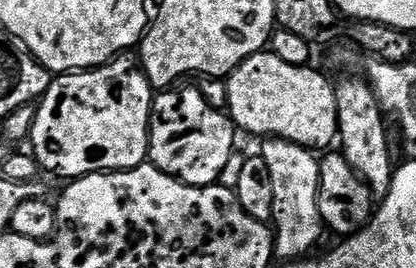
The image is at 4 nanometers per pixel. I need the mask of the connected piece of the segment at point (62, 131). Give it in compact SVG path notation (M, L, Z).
M118 56L111 62L106 62L104 66L99 66L95 70L78 70L72 74L58 74L52 79L47 88L47 92L36 103L37 115L35 124L31 128L28 141L33 142L31 153L37 160L37 165L42 171L49 174L58 174L64 180L82 178L88 174L103 174L111 170L130 170L136 166L146 165L149 156L149 121L153 115L153 100L155 91L153 86L141 73L141 63L133 56Z

